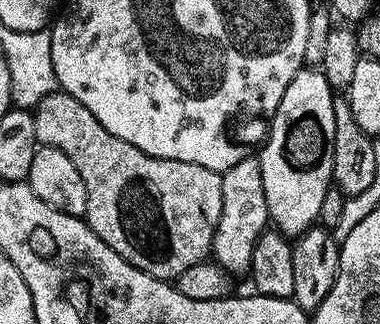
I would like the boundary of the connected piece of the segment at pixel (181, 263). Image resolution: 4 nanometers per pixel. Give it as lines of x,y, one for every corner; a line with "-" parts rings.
62,90
51,92
34,109
34,134
40,146
57,148
74,162
78,174
82,174
82,183
86,185
86,210
83,219
126,262
130,262
138,270
150,274
159,280
174,282
182,274
182,270
190,270
190,266
203,264
209,259
212,251
214,230
218,226
219,215
222,214
221,173
206,170
206,166
198,166
194,162
178,162
166,158
154,158
138,146
130,146
130,142
122,142
122,138
114,138
78,98
66,94

